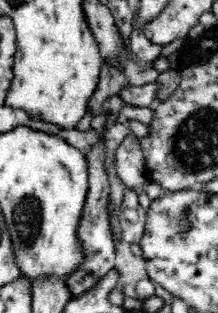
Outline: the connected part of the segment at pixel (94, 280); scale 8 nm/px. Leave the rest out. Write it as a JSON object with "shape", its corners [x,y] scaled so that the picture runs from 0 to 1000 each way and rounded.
{"shape":[[[486,355],[482,377],[491,393],[427,422],[450,438],[450,450],[408,470],[390,489],[404,540],[408,610],[394,623],[394,652],[367,693],[358,754],[372,789],[385,796],[385,843],[372,843],[335,872],[317,895],[312,927],[339,949],[390,939],[413,920],[427,920],[500,866],[518,863],[532,837],[528,767],[509,744],[500,706],[500,649],[505,649],[505,572],[482,534],[482,489],[491,489],[491,438],[477,431],[518,399],[537,393],[541,367]]]}

